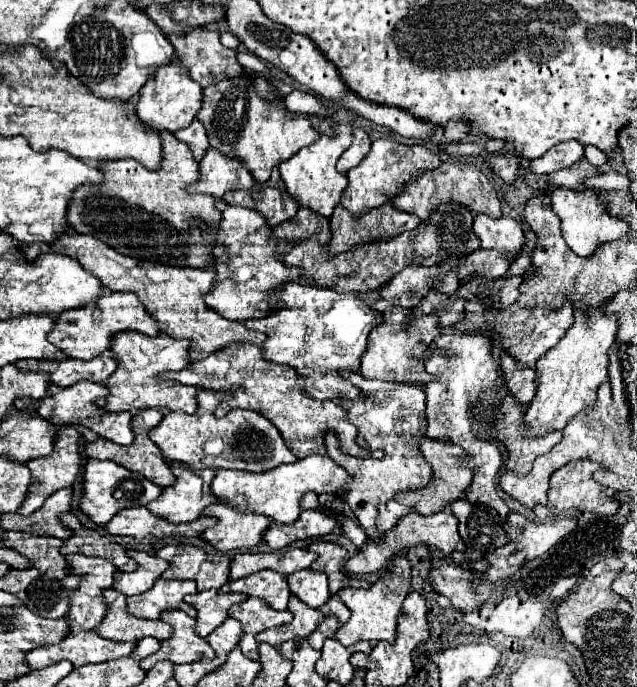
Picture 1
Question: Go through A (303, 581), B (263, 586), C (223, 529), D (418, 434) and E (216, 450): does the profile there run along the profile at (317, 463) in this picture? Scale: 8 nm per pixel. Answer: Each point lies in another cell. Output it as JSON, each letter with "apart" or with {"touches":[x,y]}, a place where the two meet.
{"A":"apart","B":"apart","C":{"touches":[247,509]},"D":{"touches":[343,469]},"E":{"touches":[255,471]}}

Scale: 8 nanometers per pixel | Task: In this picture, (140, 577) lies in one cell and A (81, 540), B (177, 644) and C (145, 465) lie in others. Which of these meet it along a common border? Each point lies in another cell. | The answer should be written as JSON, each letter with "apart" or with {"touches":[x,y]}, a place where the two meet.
{"A":{"touches":[133,559]},"B":"apart","C":"apart"}

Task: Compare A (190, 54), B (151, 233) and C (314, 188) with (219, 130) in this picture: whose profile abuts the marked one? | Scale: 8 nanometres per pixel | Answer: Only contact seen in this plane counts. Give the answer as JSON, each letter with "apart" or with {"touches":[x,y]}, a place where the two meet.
{"A":{"touches":[223,79]},"B":"apart","C":{"touches":[298,151]}}

